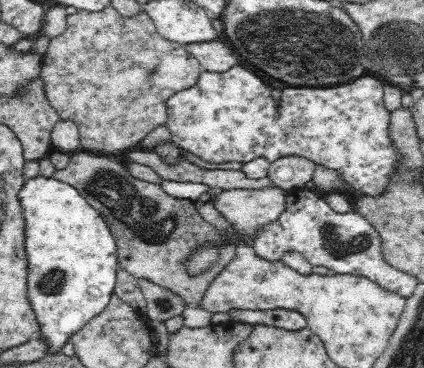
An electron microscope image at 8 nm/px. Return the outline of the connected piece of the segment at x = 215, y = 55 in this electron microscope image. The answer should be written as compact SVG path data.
M220 40L185 44L186 49L199 61L202 71L224 73L238 65L232 50Z

